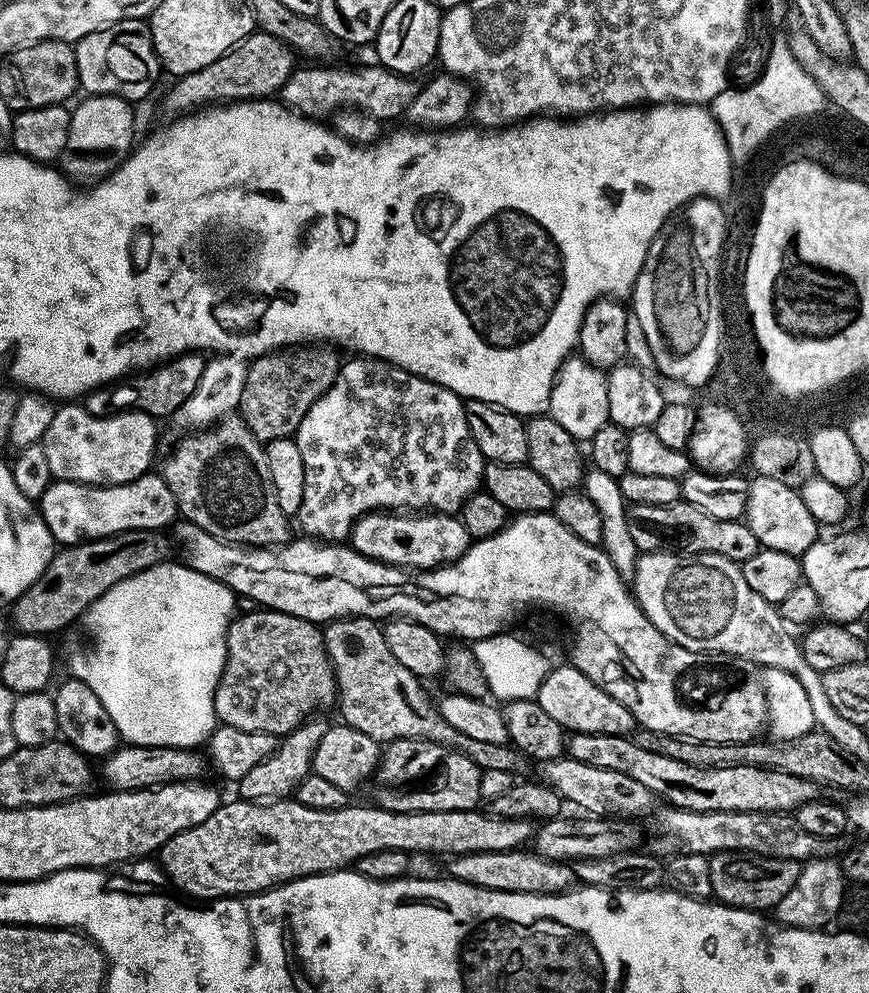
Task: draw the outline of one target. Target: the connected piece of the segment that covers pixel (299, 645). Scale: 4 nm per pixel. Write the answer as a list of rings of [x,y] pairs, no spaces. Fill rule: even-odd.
[[[252,610],[256,612],[248,612],[245,616],[237,615],[228,627],[226,634],[226,662],[222,670],[222,678],[218,682],[216,691],[214,692],[214,706],[216,707],[216,719],[220,724],[229,724],[230,726],[238,726],[238,730],[254,730],[255,732],[265,732],[277,738],[283,738],[294,729],[301,727],[304,721],[315,717],[323,708],[328,708],[337,703],[338,693],[336,690],[336,675],[332,669],[332,663],[328,657],[328,651],[324,645],[324,633],[317,625],[312,624],[308,620],[303,620],[297,616],[290,614],[282,614],[281,612],[273,612],[271,610]]]

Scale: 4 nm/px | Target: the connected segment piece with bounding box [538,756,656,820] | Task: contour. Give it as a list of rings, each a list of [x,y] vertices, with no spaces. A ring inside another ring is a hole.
[[[563,756],[550,761],[539,763],[539,776],[545,783],[551,785],[559,793],[561,799],[578,804],[587,813],[596,813],[599,817],[611,816],[635,820],[638,816],[651,815],[655,809],[656,797],[653,792],[646,789],[642,782],[621,774],[618,770],[599,769],[598,766],[589,766],[586,762],[578,762],[569,756]],[[654,806],[654,807],[653,807]],[[597,810],[597,812],[592,812]],[[614,815],[614,816],[613,816]]]

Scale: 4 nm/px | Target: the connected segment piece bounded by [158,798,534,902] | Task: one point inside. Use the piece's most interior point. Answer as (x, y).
(245, 847)

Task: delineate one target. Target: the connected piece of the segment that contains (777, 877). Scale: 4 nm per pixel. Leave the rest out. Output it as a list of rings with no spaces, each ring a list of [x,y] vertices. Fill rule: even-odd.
[[[714,852],[708,857],[712,896],[721,904],[735,908],[772,910],[798,882],[801,861],[773,856],[757,856],[755,852]]]

